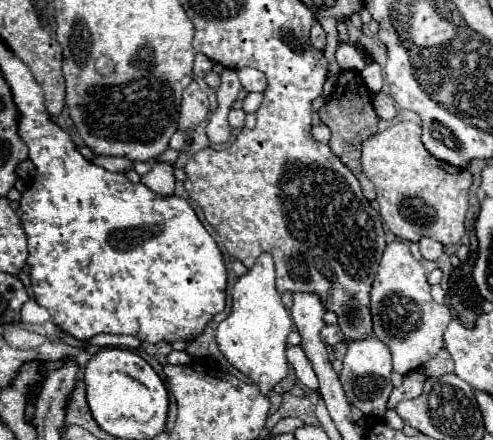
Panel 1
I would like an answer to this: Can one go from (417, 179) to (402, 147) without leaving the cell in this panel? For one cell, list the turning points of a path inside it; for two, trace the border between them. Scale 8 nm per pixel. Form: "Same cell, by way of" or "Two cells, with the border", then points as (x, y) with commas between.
Same cell, by way of (423, 173)

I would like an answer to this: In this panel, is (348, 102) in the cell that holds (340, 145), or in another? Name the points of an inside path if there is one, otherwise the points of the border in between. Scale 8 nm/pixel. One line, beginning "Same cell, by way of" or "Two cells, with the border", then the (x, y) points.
Same cell, by way of (342, 124)

